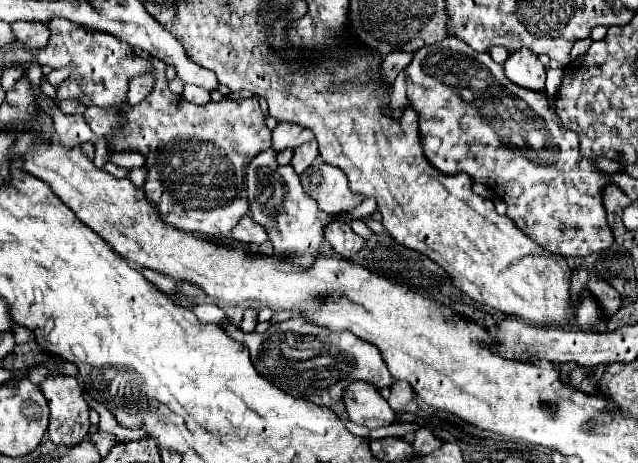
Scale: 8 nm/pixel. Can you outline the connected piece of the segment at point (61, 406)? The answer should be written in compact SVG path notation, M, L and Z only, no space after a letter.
M56 373L56 375L48 375L38 387L44 393L44 397L48 401L48 407L50 407L50 427L48 427L50 441L56 447L58 445L74 447L76 443L80 443L88 435L88 429L90 429L90 421L88 421L90 407L84 399L84 389L78 383L78 379L70 377L70 375Z

